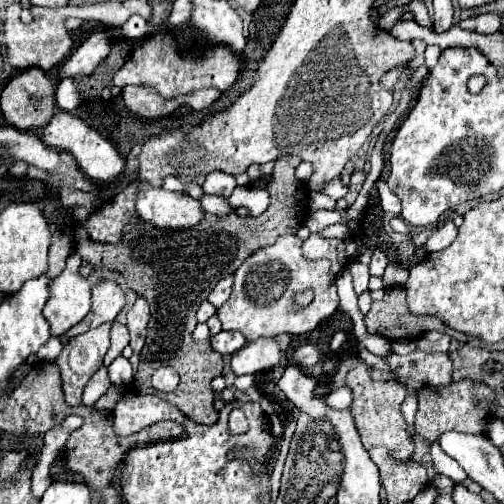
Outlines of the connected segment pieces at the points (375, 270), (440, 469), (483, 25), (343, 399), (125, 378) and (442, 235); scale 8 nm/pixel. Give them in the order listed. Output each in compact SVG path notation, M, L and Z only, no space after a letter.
M374 249L372 261L370 261L370 273L372 275L382 275L384 269L386 269L386 265L388 265L388 257L382 257L382 251Z
M438 443L430 445L430 453L432 453L432 461L434 461L436 473L442 473L442 475L450 477L454 483L464 483L464 481L468 481L468 475L464 473L464 469L462 469L452 457L448 457L448 455L438 447Z
M486 13L486 15L478 15L478 17L470 17L460 21L462 29L468 31L476 31L482 35L490 35L490 33L498 33L502 27L502 17L498 13Z
M343 386L332 391L327 396L326 402L333 409L344 409L351 405L352 399L352 391L348 387Z
M114 361L108 367L108 373L116 385L128 385L132 381L132 365L128 361Z
M448 221L446 225L442 225L442 227L428 239L426 249L428 249L428 253L432 253L432 251L442 251L442 249L446 249L454 239L456 239L456 225L454 225L452 221Z

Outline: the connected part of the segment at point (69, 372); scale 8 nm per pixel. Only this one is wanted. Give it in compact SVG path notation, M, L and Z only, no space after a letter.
M104 323L98 329L70 339L56 359L64 381L64 399L70 407L82 403L86 383L102 367L102 359L110 347L110 327L112 323Z

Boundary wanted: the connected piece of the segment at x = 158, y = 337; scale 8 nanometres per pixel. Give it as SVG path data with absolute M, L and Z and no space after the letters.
M284 155L276 159L276 165L272 169L272 179L266 185L266 189L270 191L270 207L258 215L258 217L238 217L236 211L228 213L228 215L206 215L202 219L202 225L198 225L198 229L186 229L182 233L162 233L160 229L154 229L152 225L146 225L146 221L134 221L134 225L126 227L124 239L118 245L102 245L102 243L94 243L86 237L84 233L84 221L86 215L90 215L96 207L98 201L94 199L92 193L84 193L78 189L70 189L70 187L58 187L60 189L60 199L64 207L74 207L74 217L78 221L78 245L76 251L80 253L80 257L90 263L90 265L98 265L98 267L106 267L110 271L120 273L126 279L126 285L136 291L138 295L142 295L152 309L152 319L150 319L150 331L148 331L148 339L146 345L140 353L140 367L134 375L134 387L138 393L156 393L156 389L152 389L152 373L156 371L156 367L174 367L180 375L180 385L178 389L172 393L172 403L176 403L190 419L202 423L202 425L214 425L218 421L218 411L214 409L214 393L210 389L210 381L218 375L222 375L222 357L218 353L214 353L214 349L210 347L210 341L194 341L192 339L192 331L196 327L196 311L200 307L200 303L208 297L208 293L214 289L214 285L226 277L232 275L246 257L250 257L250 253L254 253L256 249L274 243L274 239L278 235L284 233L296 233L298 227L304 223L306 215L308 215L308 191L306 185L302 181L296 179L296 167L300 163L298 155Z

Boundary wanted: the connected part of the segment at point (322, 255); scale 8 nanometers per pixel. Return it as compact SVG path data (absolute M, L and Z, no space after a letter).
M310 235L304 241L302 251L310 259L330 259L334 275L338 275L346 263L344 239L326 239L322 235Z

